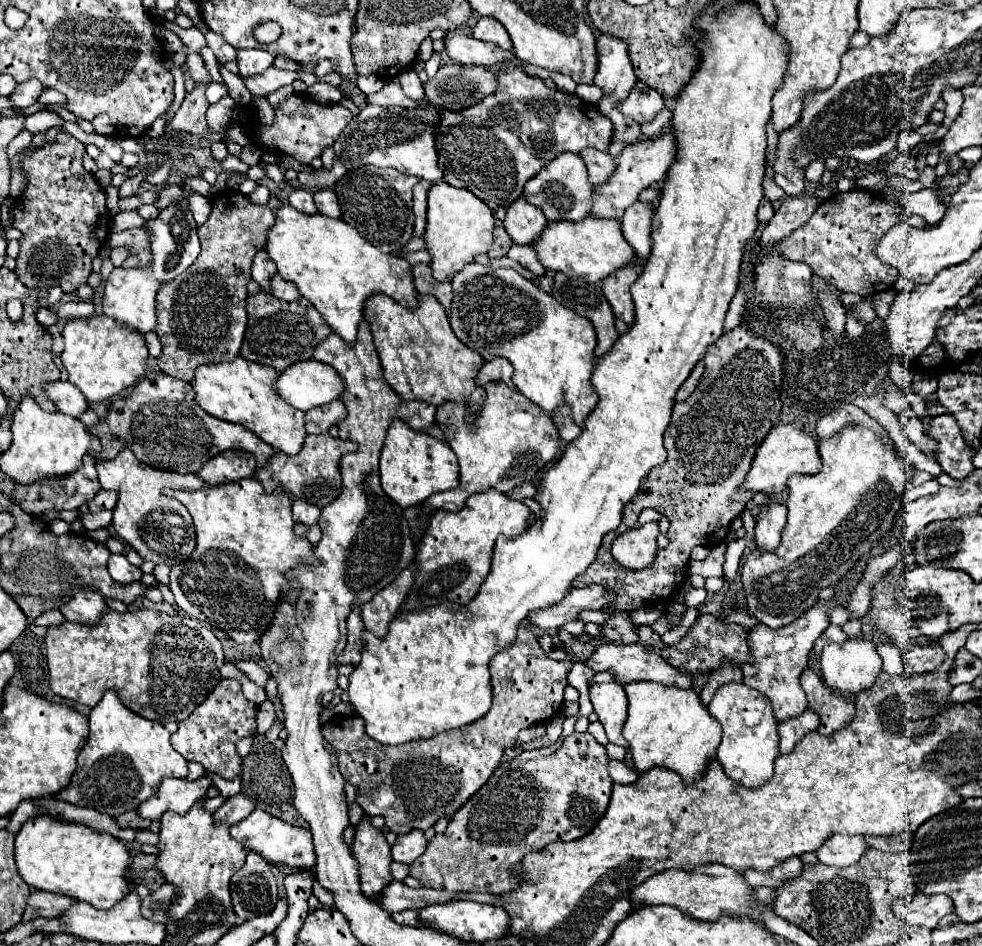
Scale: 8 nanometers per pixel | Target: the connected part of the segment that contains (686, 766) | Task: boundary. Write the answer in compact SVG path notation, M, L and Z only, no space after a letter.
M630 683L624 687L630 707L624 723L624 739L630 743L634 767L644 773L652 767L666 767L682 777L684 785L700 781L708 763L716 757L722 727L702 707L698 693L692 689L664 687L660 683Z

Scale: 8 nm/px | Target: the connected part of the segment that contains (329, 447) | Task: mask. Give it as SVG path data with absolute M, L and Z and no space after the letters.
M328 433L322 435L308 435L302 451L294 457L286 455L286 453L276 453L266 467L262 467L258 471L258 481L266 487L266 489L276 489L282 487L288 495L296 497L296 499L304 499L316 507L326 507L330 505L338 495L340 495L340 469L338 469L338 461L344 455L344 451L356 451L356 443L350 441L342 441L342 439L334 439Z

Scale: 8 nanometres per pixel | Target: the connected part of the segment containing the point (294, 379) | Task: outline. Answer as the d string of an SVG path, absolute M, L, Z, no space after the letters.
M300 361L280 373L274 389L288 405L310 411L338 399L344 391L344 381L330 365Z

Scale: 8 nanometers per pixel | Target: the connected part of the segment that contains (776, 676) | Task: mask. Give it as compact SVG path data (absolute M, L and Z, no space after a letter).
M836 605L812 607L800 619L796 619L794 623L790 623L790 625L786 625L782 629L770 629L770 627L766 627L762 623L756 625L754 629L750 629L748 639L750 639L750 649L752 649L754 663L742 667L744 681L748 683L748 687L754 687L764 697L768 697L768 701L772 703L772 711L774 711L776 721L786 721L790 717L798 717L808 707L806 695L804 695L802 687L800 687L800 675L806 669L808 653L810 653L814 641L828 627L826 617L828 617L828 611L832 607L836 607Z

